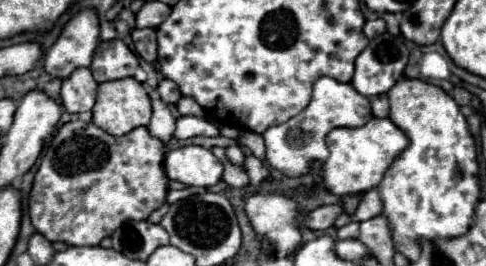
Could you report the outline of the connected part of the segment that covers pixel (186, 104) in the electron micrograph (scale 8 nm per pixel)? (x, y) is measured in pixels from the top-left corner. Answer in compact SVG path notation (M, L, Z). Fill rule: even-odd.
M181 98L179 104L177 104L177 110L179 110L179 114L193 114L197 118L205 118L207 116L205 110L193 98Z

